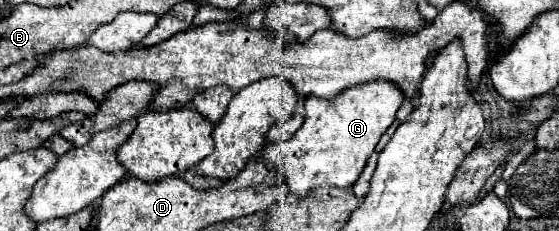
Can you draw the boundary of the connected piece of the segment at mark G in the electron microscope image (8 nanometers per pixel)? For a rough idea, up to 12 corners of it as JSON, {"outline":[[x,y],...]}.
{"outline":[[362,83],[308,97],[306,121],[254,159],[290,195],[352,189],[404,97]]}

